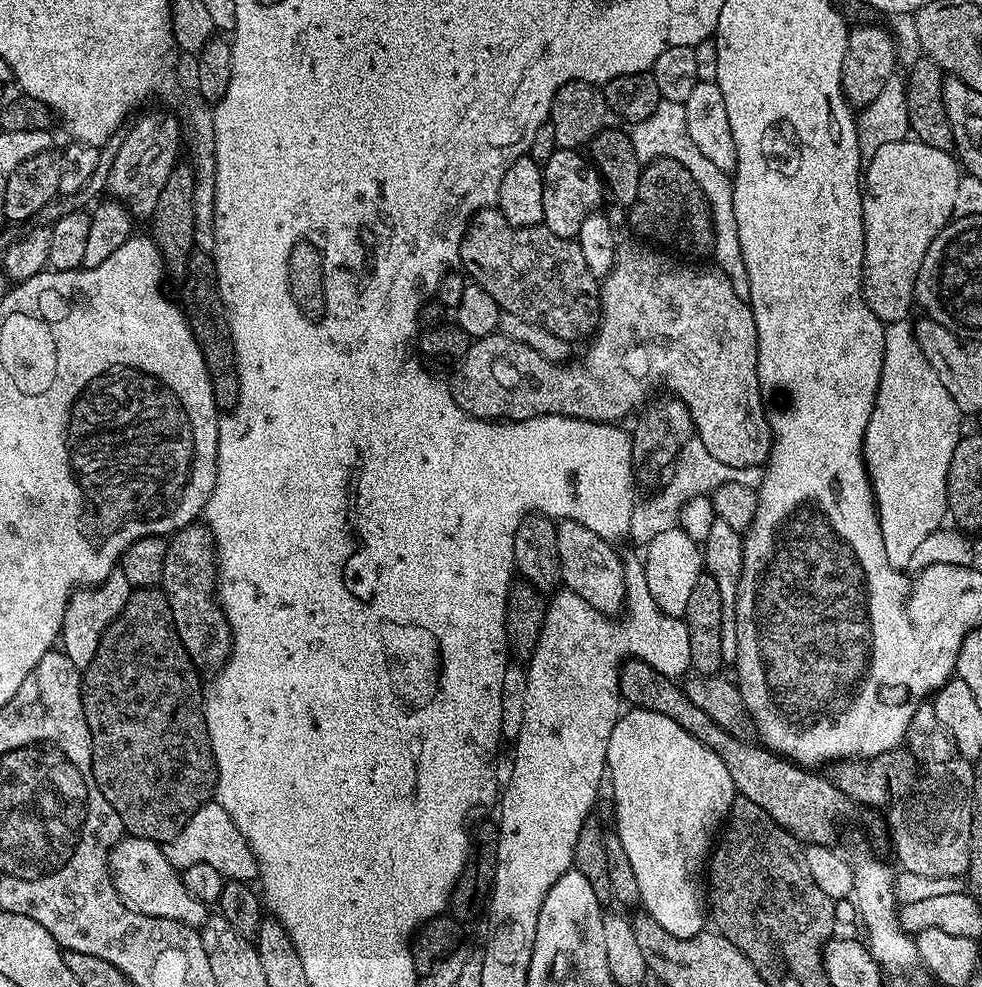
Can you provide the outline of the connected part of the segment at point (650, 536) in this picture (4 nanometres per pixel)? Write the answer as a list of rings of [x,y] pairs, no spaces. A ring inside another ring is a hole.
[[[693,434],[689,438],[676,455],[675,462],[672,464],[670,473],[667,475],[665,482],[656,491],[656,494],[652,494],[646,497],[644,500],[640,499],[633,505],[630,516],[630,526],[628,527],[627,537],[640,545],[640,548],[647,547],[647,544],[652,542],[659,534],[664,534],[667,530],[677,527],[679,523],[679,516],[681,507],[694,496],[702,496],[711,493],[717,486],[726,484],[730,481],[738,481],[739,484],[747,483],[750,476],[750,470],[746,467],[738,467],[730,464],[730,462],[720,462],[708,448],[706,444],[702,442],[702,438],[698,434]]]

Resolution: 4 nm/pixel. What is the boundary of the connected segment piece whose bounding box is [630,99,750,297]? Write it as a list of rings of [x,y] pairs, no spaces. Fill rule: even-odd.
[[[661,99],[660,105],[654,110],[654,114],[650,114],[650,118],[642,118],[631,125],[630,135],[634,150],[641,162],[651,162],[665,156],[671,160],[677,160],[686,170],[690,170],[694,182],[698,182],[704,197],[708,200],[708,205],[712,208],[713,221],[720,223],[716,229],[715,267],[731,280],[736,293],[747,297],[750,290],[750,278],[746,274],[746,266],[742,258],[742,242],[738,242],[738,226],[734,218],[733,177],[729,173],[718,170],[718,166],[714,166],[714,162],[710,162],[710,158],[706,158],[706,154],[698,150],[686,126],[686,110],[683,104]]]

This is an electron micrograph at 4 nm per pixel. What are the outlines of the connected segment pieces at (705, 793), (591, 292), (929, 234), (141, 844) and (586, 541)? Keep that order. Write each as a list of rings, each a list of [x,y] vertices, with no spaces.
[[[633,707],[621,715],[610,734],[606,772],[610,780],[612,776],[620,848],[632,867],[632,876],[636,879],[636,888],[644,903],[643,911],[652,916],[654,922],[662,926],[662,930],[674,934],[674,938],[690,938],[705,931],[706,904],[702,899],[702,869],[709,859],[714,837],[725,823],[732,809],[732,801],[737,797],[729,771],[723,766],[721,758],[702,742],[696,741],[677,722],[660,713]]]
[[[495,207],[483,208],[481,212],[475,212],[472,221],[468,223],[460,243],[458,264],[494,298],[501,310],[535,324],[543,324],[550,330],[550,334],[558,338],[577,342],[583,336],[591,337],[602,323],[601,281],[586,266],[586,257],[582,255],[579,243],[567,236],[554,234],[549,228],[512,228]]]
[[[909,138],[902,142],[890,142],[890,146],[882,146],[882,150],[878,150],[878,154],[874,154],[867,161],[862,172],[862,191],[864,194],[864,297],[870,306],[870,310],[874,310],[874,314],[884,321],[885,325],[909,319],[910,313],[908,311],[914,308],[916,279],[922,266],[922,260],[926,258],[926,250],[930,250],[930,242],[934,242],[936,235],[953,219],[954,197],[958,190],[961,175],[961,169],[958,167],[952,152],[938,150],[934,146],[924,144],[918,138]]]
[[[125,835],[108,853],[108,873],[112,876],[112,885],[120,895],[121,902],[138,914],[165,916],[171,920],[177,920],[180,924],[189,924],[195,929],[199,929],[210,915],[209,905],[198,902],[198,898],[194,898],[190,890],[186,890],[181,873],[168,861],[167,851],[154,840]]]
[[[573,520],[559,521],[556,526],[556,537],[563,587],[567,591],[576,592],[578,598],[586,598],[590,606],[594,606],[602,613],[616,614],[616,611],[619,613],[625,603],[624,560],[612,549],[613,545],[598,534],[594,534],[594,530],[576,524]]]

